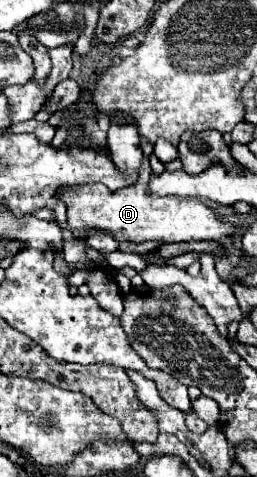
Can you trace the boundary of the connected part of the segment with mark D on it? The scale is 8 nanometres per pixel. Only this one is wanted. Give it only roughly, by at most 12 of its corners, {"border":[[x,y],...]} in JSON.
{"border":[[151,169],[109,193],[73,185],[67,205],[77,241],[103,229],[119,241],[217,241],[235,231],[207,205],[151,197]]}

